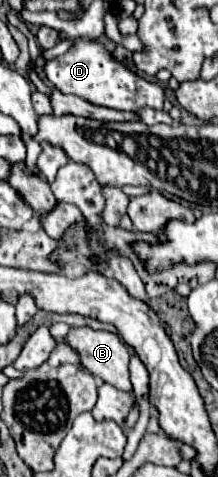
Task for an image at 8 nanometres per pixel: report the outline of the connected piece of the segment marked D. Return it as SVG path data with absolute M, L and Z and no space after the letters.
M76 39L74 45L60 57L46 61L46 79L64 95L78 95L92 105L110 107L118 111L140 111L142 107L162 109L164 91L158 83L150 83L130 71L124 63L116 61L110 51L92 39Z

